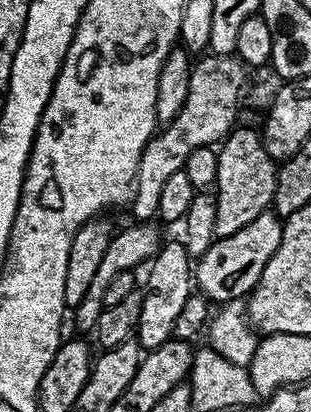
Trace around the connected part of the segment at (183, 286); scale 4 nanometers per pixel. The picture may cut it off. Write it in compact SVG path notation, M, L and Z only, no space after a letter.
M180 239L162 243L156 254L148 261L149 277L143 280L143 284L149 287L143 295L143 310L141 321L135 333L135 339L142 349L148 350L163 346L173 339L175 330L175 318L183 311L187 298L195 288L195 268L191 263L191 257L187 254L184 243Z

